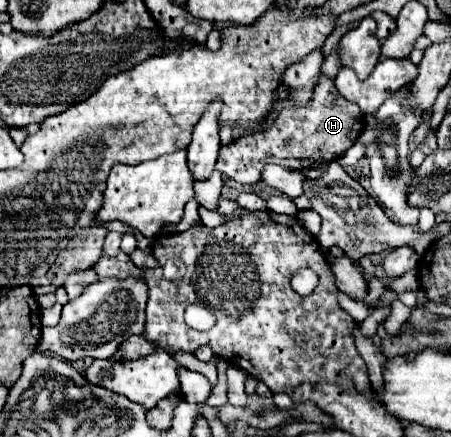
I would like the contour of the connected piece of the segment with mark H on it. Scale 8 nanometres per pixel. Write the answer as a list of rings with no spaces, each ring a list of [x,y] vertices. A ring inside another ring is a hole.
[[[323,72],[315,84],[315,92],[309,104],[295,106],[289,98],[289,88],[285,88],[283,82],[279,84],[275,96],[281,104],[281,110],[267,130],[239,136],[231,144],[221,146],[215,168],[231,180],[237,180],[241,184],[259,182],[259,170],[265,164],[279,164],[289,170],[323,166],[327,162],[341,158],[365,128],[363,112],[357,108],[357,104],[347,102],[343,96],[339,96],[333,80],[327,78]]]

